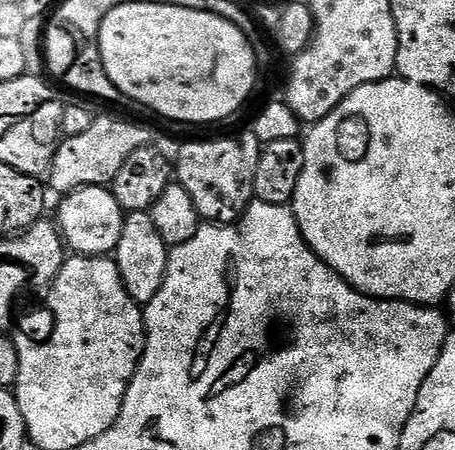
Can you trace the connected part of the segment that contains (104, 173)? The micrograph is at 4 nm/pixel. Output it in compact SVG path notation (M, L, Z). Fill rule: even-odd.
M99 115L84 130L84 134L67 136L59 143L56 154L50 163L48 173L49 187L55 188L58 194L74 192L78 188L96 186L97 188L108 186L116 178L120 166L124 166L128 154L132 154L137 148L147 147L146 132L138 124L129 124L126 120L117 120L114 116Z

